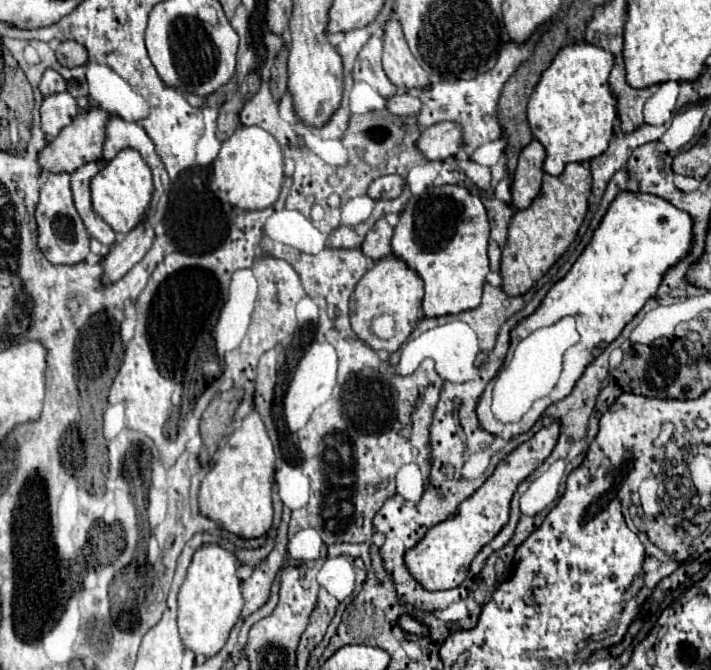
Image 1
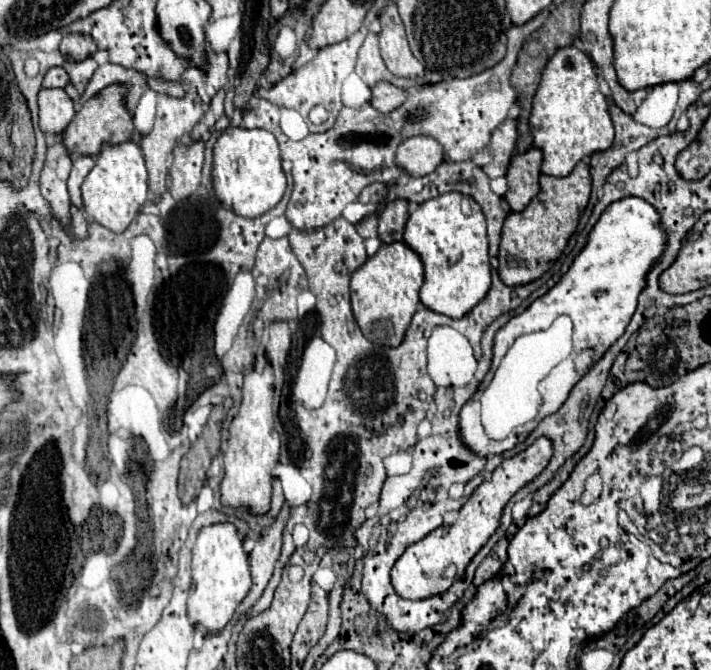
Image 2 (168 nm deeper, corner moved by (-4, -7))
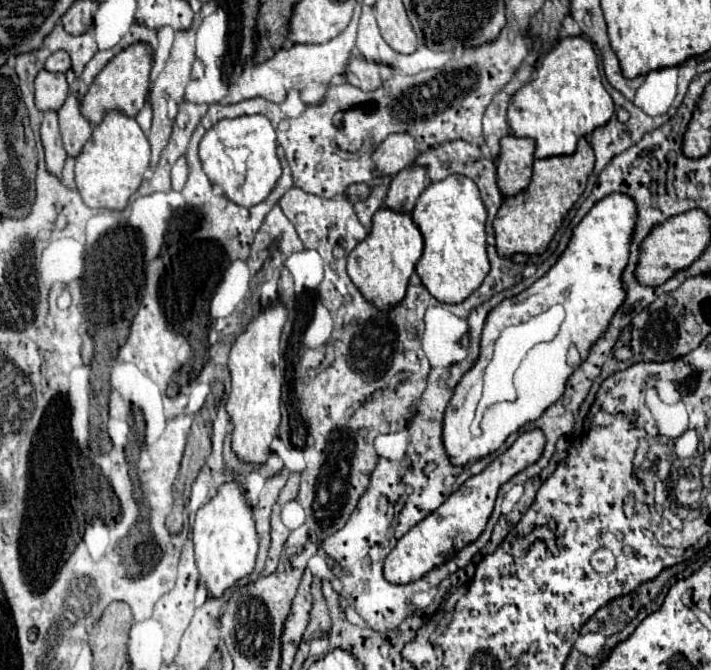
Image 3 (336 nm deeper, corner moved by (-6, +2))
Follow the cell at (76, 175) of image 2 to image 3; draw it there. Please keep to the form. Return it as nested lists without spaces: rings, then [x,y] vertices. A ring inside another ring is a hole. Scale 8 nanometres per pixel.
[[[70,93],[62,109],[58,111],[60,117],[60,133],[64,139],[64,149],[70,157],[78,157],[80,149],[84,149],[84,141],[92,137],[92,125],[80,115],[80,101]]]

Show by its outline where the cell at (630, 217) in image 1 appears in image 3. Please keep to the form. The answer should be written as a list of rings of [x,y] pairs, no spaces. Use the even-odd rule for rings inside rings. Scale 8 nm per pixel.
[[[612,193],[608,197],[604,197],[602,201],[598,201],[590,211],[588,215],[576,225],[574,233],[572,233],[572,239],[566,247],[566,251],[560,255],[560,259],[556,261],[554,267],[550,267],[550,271],[540,277],[534,285],[530,285],[526,291],[522,291],[520,295],[512,297],[512,299],[504,299],[500,305],[496,305],[486,323],[484,323],[484,331],[482,331],[482,343],[480,343],[480,355],[492,355],[492,341],[496,341],[496,337],[502,335],[502,331],[508,327],[508,325],[520,325],[520,323],[526,323],[530,321],[532,317],[548,311],[550,307],[554,307],[556,303],[560,303],[564,309],[566,309],[566,319],[564,319],[564,325],[556,337],[556,341],[552,341],[552,345],[548,345],[548,369],[546,369],[546,379],[532,379],[528,381],[528,385],[524,385],[524,393],[520,393],[520,397],[516,399],[516,403],[512,403],[512,417],[510,417],[510,423],[504,425],[504,433],[488,433],[488,435],[478,435],[478,437],[460,437],[460,435],[450,435],[450,437],[444,437],[444,447],[446,447],[446,453],[450,455],[450,461],[454,465],[468,465],[472,459],[482,459],[486,457],[488,453],[496,451],[510,433],[518,431],[522,425],[530,423],[530,421],[536,421],[552,403],[556,403],[562,395],[564,395],[564,389],[566,389],[566,383],[568,383],[568,377],[574,373],[574,367],[568,365],[566,361],[566,353],[568,353],[568,347],[574,343],[574,337],[576,337],[576,343],[588,343],[588,341],[596,341],[600,339],[600,335],[604,335],[608,331],[608,325],[612,323],[612,317],[616,315],[616,309],[620,309],[620,305],[624,303],[624,283],[620,281],[622,273],[624,273],[624,265],[628,265],[628,257],[630,257],[630,243],[632,243],[632,229],[636,229],[636,203],[632,201],[632,197],[624,195],[624,193]]]

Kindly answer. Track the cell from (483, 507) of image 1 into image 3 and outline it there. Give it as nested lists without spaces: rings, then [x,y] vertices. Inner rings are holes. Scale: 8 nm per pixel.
[[[532,429],[522,433],[514,445],[498,455],[482,473],[470,477],[456,493],[452,493],[440,509],[430,513],[426,519],[422,519],[416,527],[412,527],[392,549],[392,553],[384,561],[384,577],[390,583],[406,585],[412,581],[418,581],[426,573],[430,573],[434,567],[440,567],[446,563],[450,555],[458,553],[472,541],[480,537],[480,533],[486,529],[486,523],[490,519],[490,513],[494,509],[494,501],[498,495],[498,489],[510,481],[516,473],[524,471],[532,463],[540,459],[540,453],[544,451],[544,433],[540,429]]]

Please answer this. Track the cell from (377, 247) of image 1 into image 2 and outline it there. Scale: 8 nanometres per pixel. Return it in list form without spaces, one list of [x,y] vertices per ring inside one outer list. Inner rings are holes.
[[[398,198],[392,202],[386,202],[384,210],[378,216],[378,234],[382,242],[394,242],[402,240],[406,220],[408,220],[408,200]]]

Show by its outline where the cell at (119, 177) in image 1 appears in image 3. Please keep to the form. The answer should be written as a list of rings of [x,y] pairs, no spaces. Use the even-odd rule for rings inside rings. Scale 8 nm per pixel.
[[[110,111],[104,115],[104,121],[92,131],[90,141],[84,145],[84,151],[76,157],[76,185],[84,203],[94,209],[122,211],[128,205],[128,199],[142,185],[150,165],[150,143],[136,123],[136,119]]]

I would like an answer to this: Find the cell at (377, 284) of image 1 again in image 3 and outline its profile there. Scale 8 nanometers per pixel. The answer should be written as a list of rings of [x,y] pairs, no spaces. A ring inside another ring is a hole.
[[[378,209],[370,235],[348,255],[348,275],[368,303],[372,303],[380,311],[388,311],[392,309],[392,305],[400,305],[400,301],[404,299],[422,251],[422,235],[408,213]]]

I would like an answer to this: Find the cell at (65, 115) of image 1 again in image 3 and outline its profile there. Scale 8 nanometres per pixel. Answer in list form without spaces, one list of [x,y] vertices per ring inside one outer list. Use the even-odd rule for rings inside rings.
[[[42,69],[36,77],[36,107],[40,111],[60,111],[66,97],[68,97],[66,75]]]

